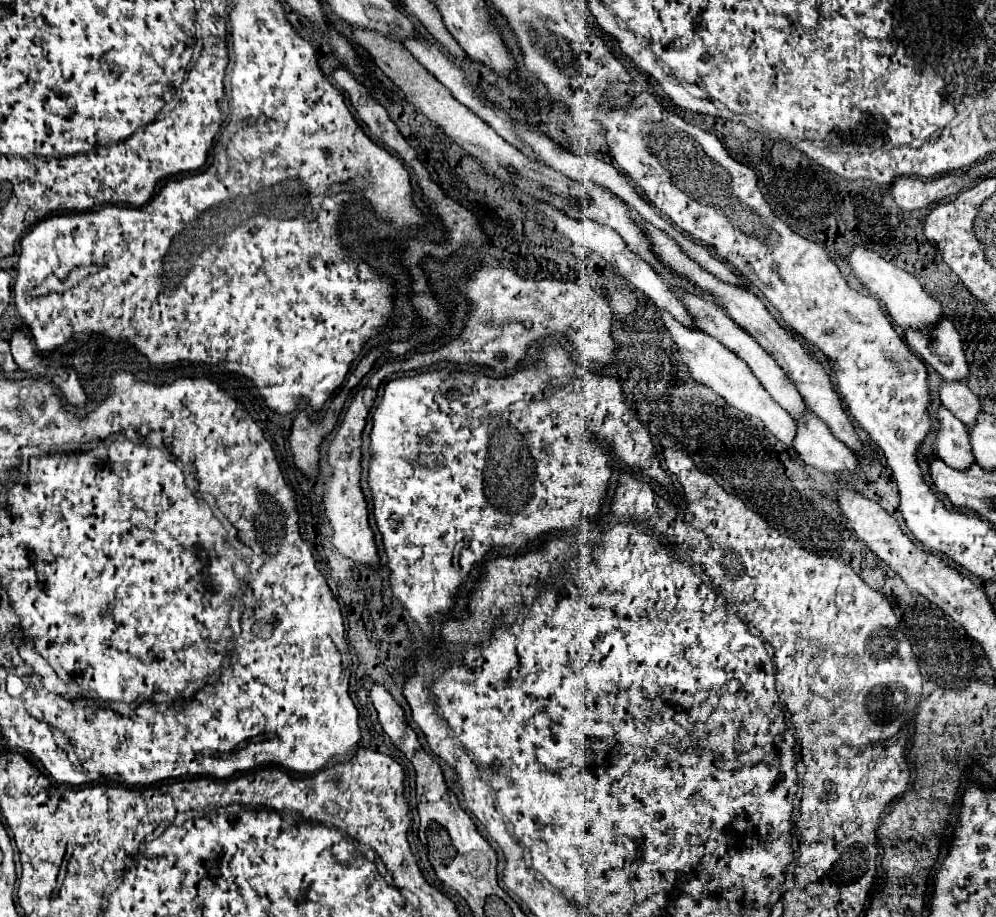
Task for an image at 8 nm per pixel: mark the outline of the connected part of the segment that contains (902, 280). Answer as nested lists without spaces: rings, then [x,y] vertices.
[[[857,246],[849,252],[847,260],[849,260],[851,270],[857,276],[857,280],[869,290],[869,294],[875,300],[879,300],[887,308],[887,314],[891,316],[891,320],[895,324],[899,324],[901,328],[917,328],[921,332],[927,332],[931,328],[931,324],[943,316],[941,304],[935,302],[911,274],[907,274],[899,266],[883,260],[879,254]]]

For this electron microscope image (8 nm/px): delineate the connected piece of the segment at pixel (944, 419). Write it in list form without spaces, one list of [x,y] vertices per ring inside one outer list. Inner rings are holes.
[[[939,406],[937,412],[939,430],[935,434],[935,454],[947,466],[955,470],[965,470],[973,460],[969,452],[969,438],[965,434],[965,424],[957,420],[945,406]]]

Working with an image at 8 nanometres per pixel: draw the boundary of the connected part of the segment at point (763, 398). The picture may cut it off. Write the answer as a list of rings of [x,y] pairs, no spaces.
[[[657,308],[661,312],[661,322],[665,330],[669,330],[675,344],[685,344],[685,366],[689,368],[689,374],[695,382],[709,386],[715,392],[733,392],[733,406],[739,406],[741,412],[759,418],[781,442],[791,446],[791,440],[795,436],[795,420],[769,396],[769,392],[761,386],[761,382],[749,372],[749,366],[735,356],[731,350],[727,350],[721,342],[713,340],[709,334],[701,332],[699,328],[683,326],[681,322],[673,320],[673,316],[667,310]]]

